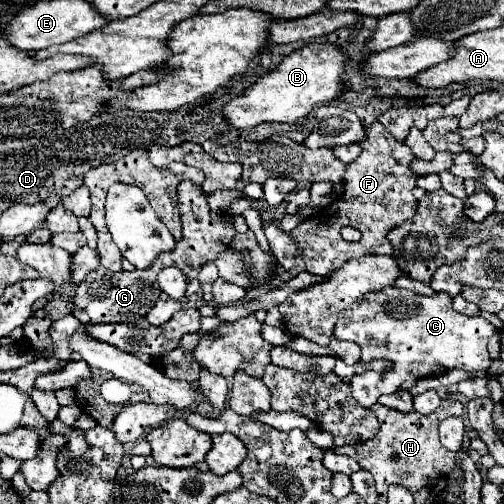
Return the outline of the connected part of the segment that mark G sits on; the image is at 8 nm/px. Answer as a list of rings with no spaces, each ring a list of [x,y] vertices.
[[[157,257],[155,263],[145,271],[119,271],[111,273],[105,267],[97,267],[87,273],[87,277],[79,283],[77,293],[73,297],[73,315],[85,323],[85,325],[97,325],[97,323],[121,323],[121,321],[137,321],[143,319],[149,309],[157,303],[157,297],[161,295],[161,289],[157,285],[157,273],[159,269],[167,267],[169,263],[161,263],[163,257]]]

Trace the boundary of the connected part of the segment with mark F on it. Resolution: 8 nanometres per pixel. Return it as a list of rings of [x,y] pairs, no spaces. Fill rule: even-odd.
[[[379,121],[367,127],[367,139],[361,143],[361,155],[345,167],[345,191],[341,199],[329,203],[323,207],[323,211],[315,213],[309,221],[291,231],[291,237],[303,249],[303,261],[309,273],[329,275],[345,261],[363,255],[393,255],[393,247],[387,241],[389,229],[411,219],[417,211],[417,199],[411,193],[417,177],[409,169],[413,159],[415,157],[411,149],[405,143],[393,139]],[[345,225],[361,231],[359,243],[349,243],[341,237],[341,227]]]

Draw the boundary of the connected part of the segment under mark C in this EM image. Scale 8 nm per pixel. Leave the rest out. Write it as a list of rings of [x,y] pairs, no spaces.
[[[387,287],[371,293],[371,301],[355,301],[345,309],[335,325],[335,337],[353,341],[361,347],[361,363],[375,357],[385,357],[395,363],[393,371],[375,373],[365,371],[351,379],[351,391],[359,405],[371,407],[379,395],[395,393],[403,381],[415,383],[417,379],[439,375],[449,369],[463,369],[467,373],[487,373],[491,357],[487,343],[497,329],[483,317],[467,317],[453,309],[447,293],[417,295],[405,289]]]

